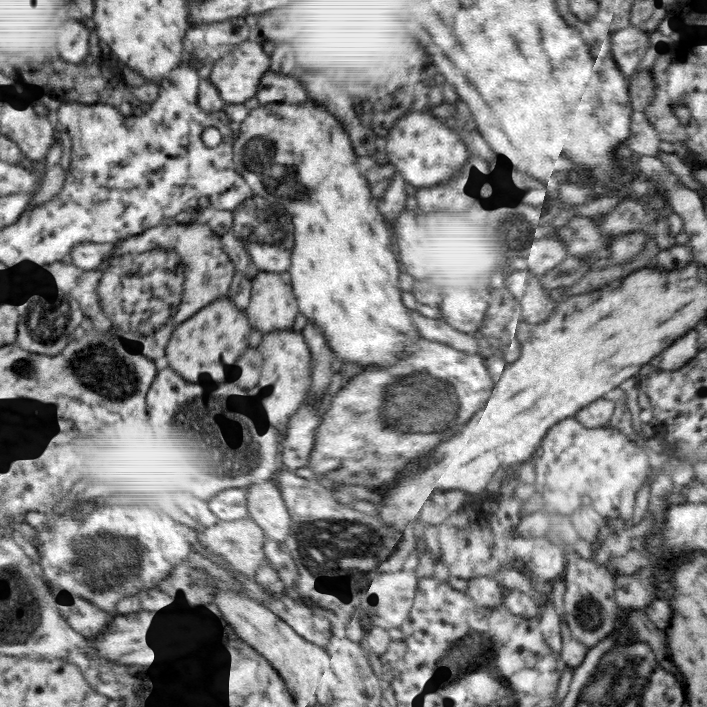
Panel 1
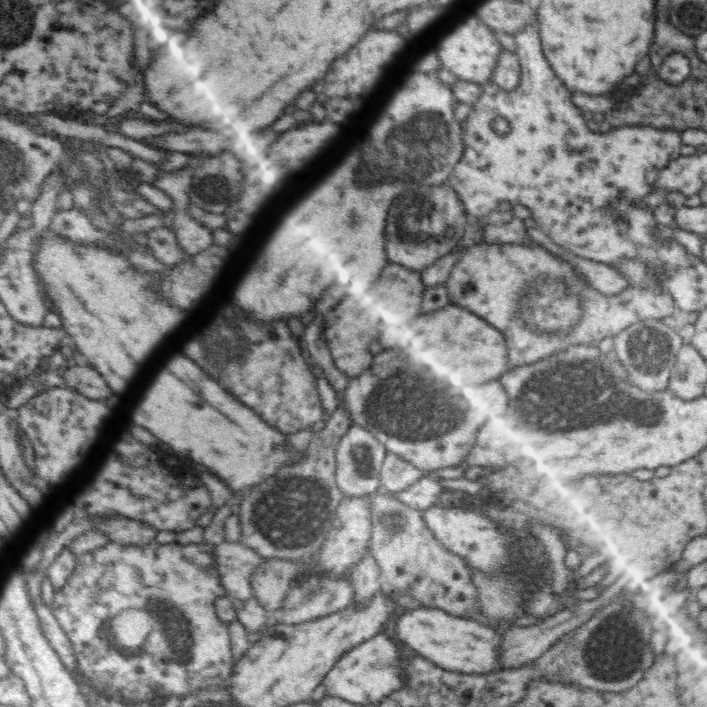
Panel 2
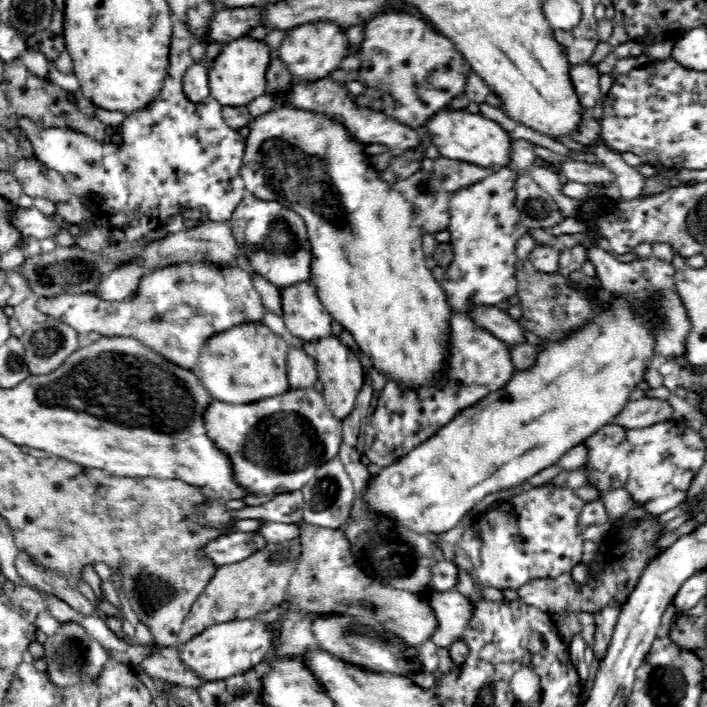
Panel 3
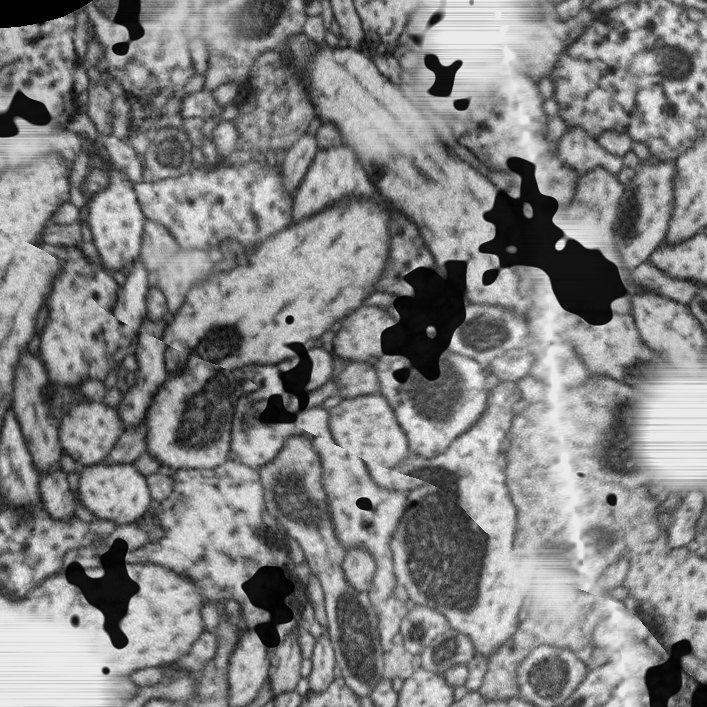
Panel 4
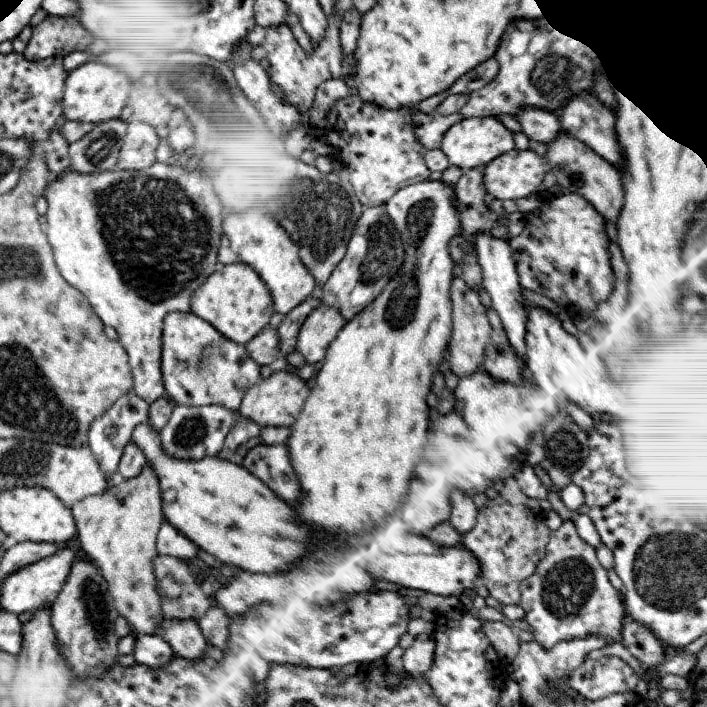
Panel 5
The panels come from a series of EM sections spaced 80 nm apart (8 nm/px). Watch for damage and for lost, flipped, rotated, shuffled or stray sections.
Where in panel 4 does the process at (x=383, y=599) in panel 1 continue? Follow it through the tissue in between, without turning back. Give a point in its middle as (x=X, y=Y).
(x=582, y=154)

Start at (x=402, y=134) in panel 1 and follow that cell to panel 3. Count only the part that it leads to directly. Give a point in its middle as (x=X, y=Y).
(x=466, y=137)

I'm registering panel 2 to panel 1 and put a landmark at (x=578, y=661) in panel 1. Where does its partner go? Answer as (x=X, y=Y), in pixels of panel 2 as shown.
(x=36, y=578)

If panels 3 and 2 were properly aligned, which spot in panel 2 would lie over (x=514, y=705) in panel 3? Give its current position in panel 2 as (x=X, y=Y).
(x=142, y=647)

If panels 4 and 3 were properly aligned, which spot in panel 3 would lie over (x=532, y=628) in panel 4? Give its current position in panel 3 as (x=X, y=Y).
(x=12, y=453)

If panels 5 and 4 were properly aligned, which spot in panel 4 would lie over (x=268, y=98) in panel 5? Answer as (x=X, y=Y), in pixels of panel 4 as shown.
(x=316, y=619)

